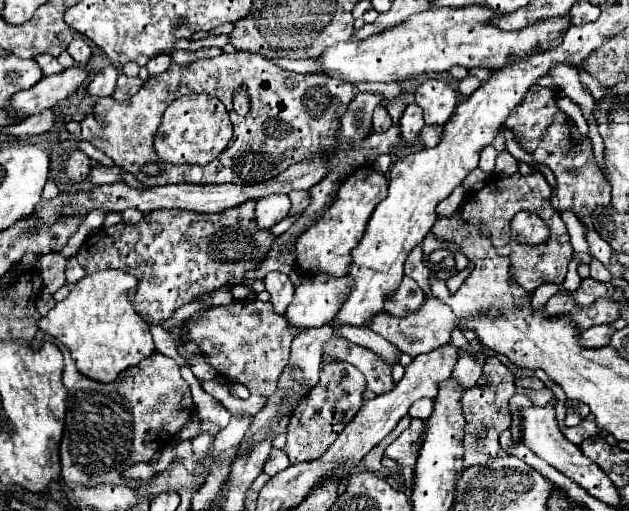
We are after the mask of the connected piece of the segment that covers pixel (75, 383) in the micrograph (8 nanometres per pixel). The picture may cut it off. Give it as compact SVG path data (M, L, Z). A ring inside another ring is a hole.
M49 335L44 340L52 340L63 352L65 358L65 370L63 370L63 386L67 388L67 416L65 416L65 432L61 440L61 480L71 482L71 486L91 486L91 482L111 482L119 484L121 472L135 464L135 462L149 462L155 452L163 450L177 432L191 420L191 414L195 412L195 402L189 390L189 384L181 378L181 366L173 362L173 358L153 352L149 358L139 362L137 366L127 368L117 376L117 380L103 384L95 382L73 366L71 354L62 343Z

